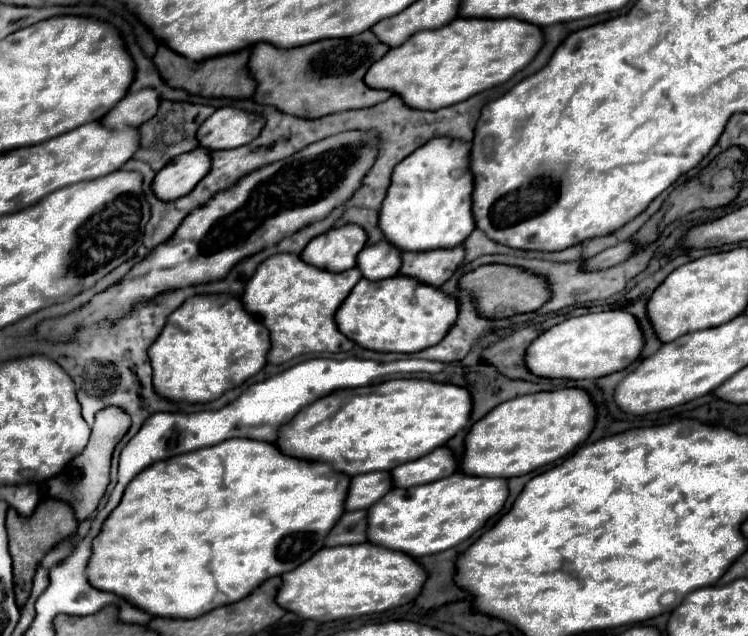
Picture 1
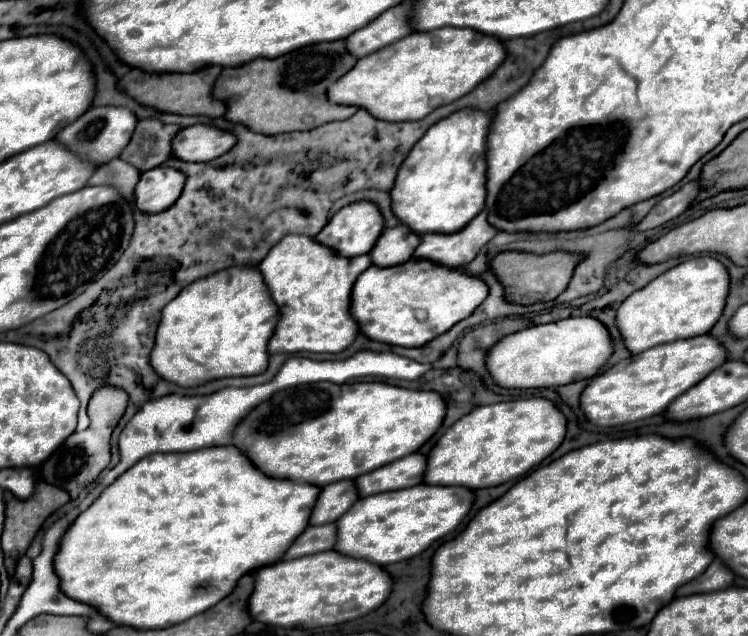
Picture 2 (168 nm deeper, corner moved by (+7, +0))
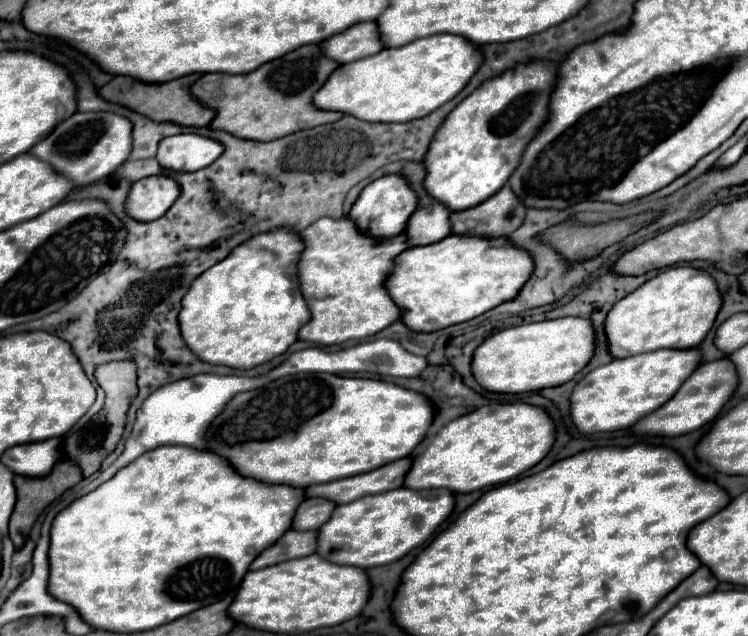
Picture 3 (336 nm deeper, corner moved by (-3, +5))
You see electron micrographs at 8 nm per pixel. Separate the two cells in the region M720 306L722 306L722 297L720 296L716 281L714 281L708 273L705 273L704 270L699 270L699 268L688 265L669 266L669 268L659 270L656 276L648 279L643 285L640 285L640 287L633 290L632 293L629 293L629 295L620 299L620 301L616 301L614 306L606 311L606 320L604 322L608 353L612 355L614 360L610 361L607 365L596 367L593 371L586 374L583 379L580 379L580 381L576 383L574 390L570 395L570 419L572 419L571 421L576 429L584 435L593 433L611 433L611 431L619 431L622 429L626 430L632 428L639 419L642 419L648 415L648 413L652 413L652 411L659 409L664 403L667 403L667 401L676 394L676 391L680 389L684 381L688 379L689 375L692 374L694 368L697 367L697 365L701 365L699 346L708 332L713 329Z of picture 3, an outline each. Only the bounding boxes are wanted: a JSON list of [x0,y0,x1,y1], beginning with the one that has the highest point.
[[604,265,722,359],[569,348,701,435]]

